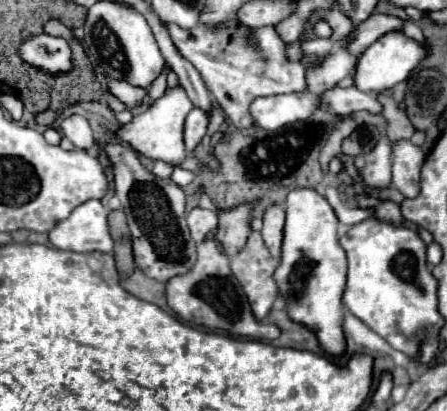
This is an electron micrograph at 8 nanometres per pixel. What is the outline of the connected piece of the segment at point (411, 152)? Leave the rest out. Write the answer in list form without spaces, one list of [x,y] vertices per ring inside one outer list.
[[[408,139],[392,143],[392,185],[404,197],[418,195],[422,163],[424,163],[422,147],[414,145]]]

